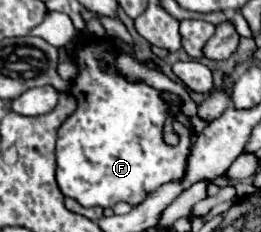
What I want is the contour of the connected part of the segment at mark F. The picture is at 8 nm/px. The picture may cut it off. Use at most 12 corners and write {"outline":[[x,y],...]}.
{"outline":[[116,50],[78,52],[82,96],[56,140],[58,186],[136,206],[182,178],[190,134]]}

